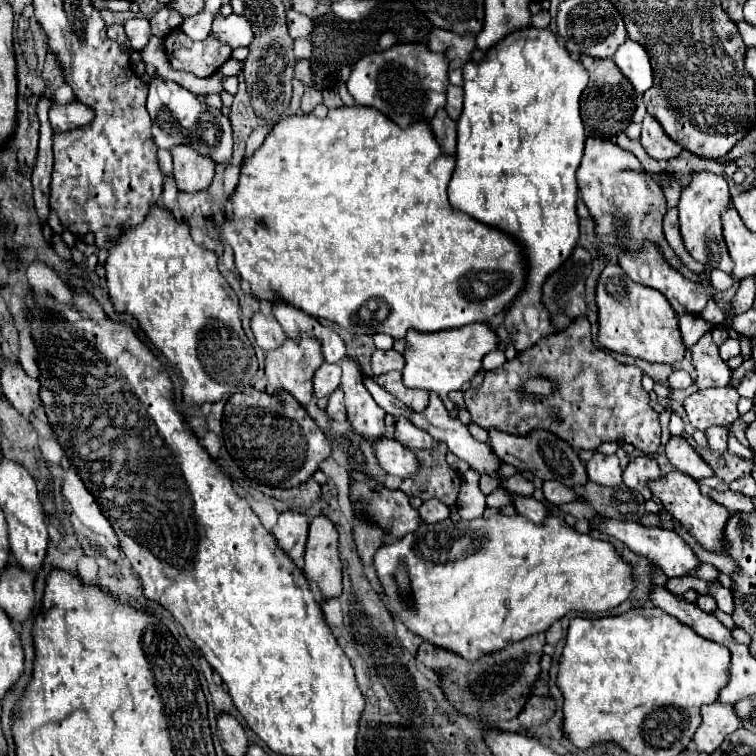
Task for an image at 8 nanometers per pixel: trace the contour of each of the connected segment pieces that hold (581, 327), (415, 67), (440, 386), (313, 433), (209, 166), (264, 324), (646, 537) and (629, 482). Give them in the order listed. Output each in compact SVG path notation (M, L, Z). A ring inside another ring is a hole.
M582 316L566 330L550 334L534 348L520 352L512 362L486 372L480 388L464 392L464 404L472 414L472 422L486 430L498 428L502 432L526 436L542 428L566 440L574 450L596 450L606 440L624 440L644 454L656 454L660 448L658 412L648 404L650 396L642 388L642 376L638 366L620 364L606 350L594 346L590 322ZM534 376L558 380L560 388L546 398L524 396L520 384ZM498 392L512 394L498 398Z
M396 44L390 50L374 52L360 58L346 82L358 106L380 110L400 128L408 128L420 120L430 122L438 108L446 106L448 60L428 50L424 44Z
M468 324L462 328L440 330L430 334L420 334L410 330L406 334L406 366L402 370L404 384L408 388L422 388L436 392L444 402L450 416L457 417L454 403L448 398L452 390L460 390L464 382L470 382L472 376L482 368L482 358L498 348L498 336L486 324Z
M246 390L232 394L226 402L224 416L222 416L222 432L224 432L224 444L234 462L240 466L240 470L254 482L272 486L272 488L294 488L302 482L306 482L320 466L322 460L330 456L330 442L326 434L316 426L316 422L308 416L308 412L288 394L284 396L270 396L266 392L258 390Z
M178 144L172 150L174 158L174 180L178 190L198 192L210 186L214 178L214 160L198 154L190 144Z
M260 312L252 318L252 332L254 332L256 344L266 352L282 346L286 340L286 334L278 324L278 320L274 316L264 316Z
M600 518L592 522L594 530L600 530L608 536L618 538L620 542L624 542L632 552L652 560L666 576L688 576L698 564L700 560L694 556L692 548L672 530L664 530L664 528L654 528L654 526L644 526L640 522L630 522L630 520L614 520L614 518Z
M636 456L624 470L624 484L632 490L638 490L646 500L652 498L648 482L656 478L660 478L660 468L652 456Z

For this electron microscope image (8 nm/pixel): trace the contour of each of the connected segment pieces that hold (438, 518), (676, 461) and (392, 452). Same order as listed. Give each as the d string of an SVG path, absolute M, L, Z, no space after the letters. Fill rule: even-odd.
M432 498L432 500L426 500L420 510L418 510L422 522L428 522L428 524L434 524L434 522L442 522L450 516L450 508L446 504L442 504L440 500Z
M672 436L668 440L666 456L680 472L692 476L694 480L714 476L714 470L706 462L702 462L702 456L682 436Z
M382 438L382 440L374 442L374 448L376 448L380 466L392 476L406 480L420 470L420 462L418 462L416 454L410 452L396 438Z

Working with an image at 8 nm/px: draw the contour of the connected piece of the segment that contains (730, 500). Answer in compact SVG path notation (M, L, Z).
M710 490L710 496L714 502L726 506L730 512L750 512L754 510L754 504L748 496L742 496L732 490Z

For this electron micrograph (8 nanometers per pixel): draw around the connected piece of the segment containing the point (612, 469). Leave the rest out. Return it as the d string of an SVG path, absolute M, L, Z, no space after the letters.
M594 452L592 460L586 464L588 478L602 486L618 486L622 484L622 468L618 462L618 456L604 456L600 452Z

